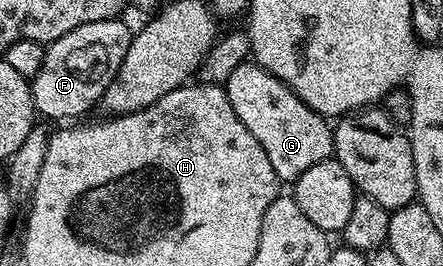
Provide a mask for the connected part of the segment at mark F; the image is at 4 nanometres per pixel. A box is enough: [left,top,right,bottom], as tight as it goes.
[33,19,131,121]

